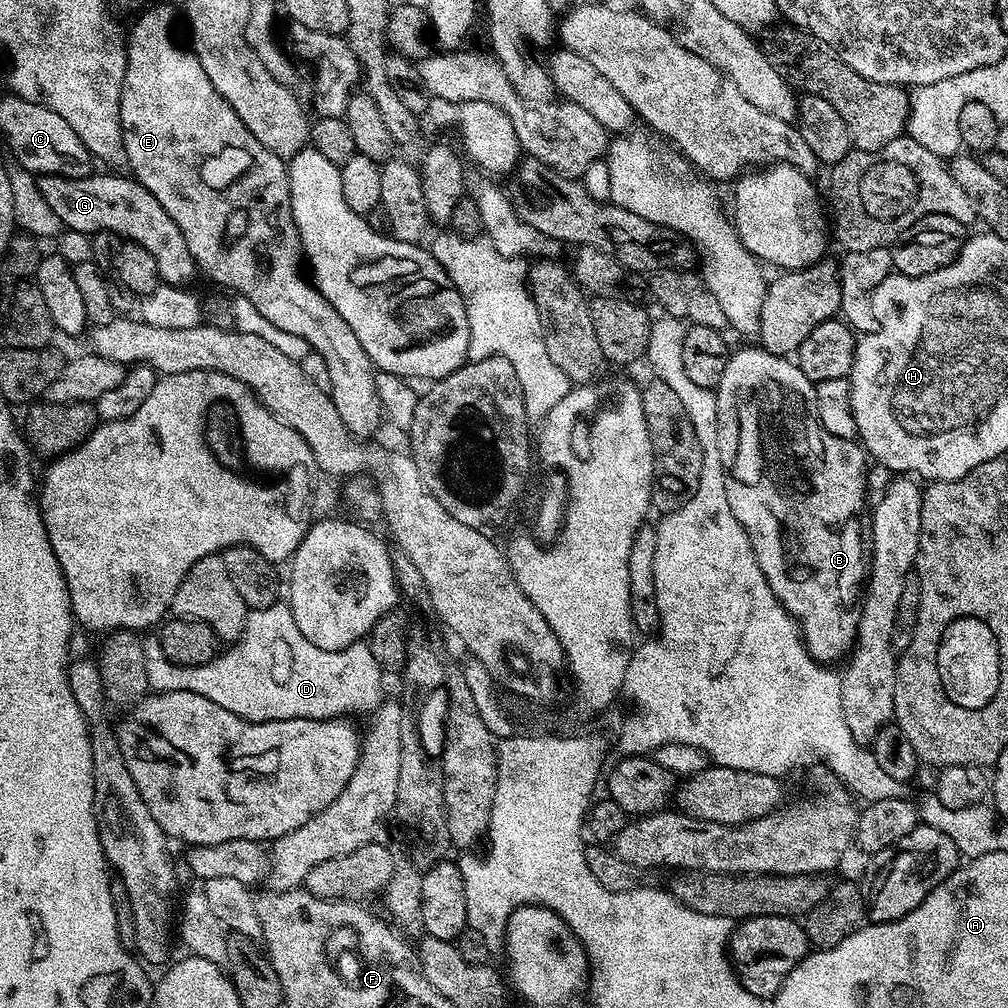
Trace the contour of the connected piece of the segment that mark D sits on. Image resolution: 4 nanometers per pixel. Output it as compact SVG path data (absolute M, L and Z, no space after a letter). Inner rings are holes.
M277 602L269 608L254 608L244 620L244 629L239 640L231 645L229 652L221 651L204 665L178 665L168 660L163 653L159 639L144 640L146 654L146 678L149 689L156 692L177 692L186 690L218 702L222 710L241 716L244 720L253 720L261 724L267 720L289 720L306 718L307 720L335 720L348 718L351 712L371 713L381 703L380 676L382 669L375 660L367 643L357 642L340 652L322 650L298 630L294 614L287 603Z

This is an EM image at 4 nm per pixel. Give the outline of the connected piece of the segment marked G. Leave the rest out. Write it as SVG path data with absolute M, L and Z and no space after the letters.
M41 175L39 182L42 198L50 202L50 210L58 214L61 225L67 231L89 234L113 232L125 241L142 246L154 254L154 262L163 283L191 285L191 280L198 276L198 269L196 260L190 254L190 246L186 246L186 238L182 238L182 230L178 230L174 218L162 210L162 202L158 202L158 198L154 198L146 186L142 186L135 178L124 176Z

